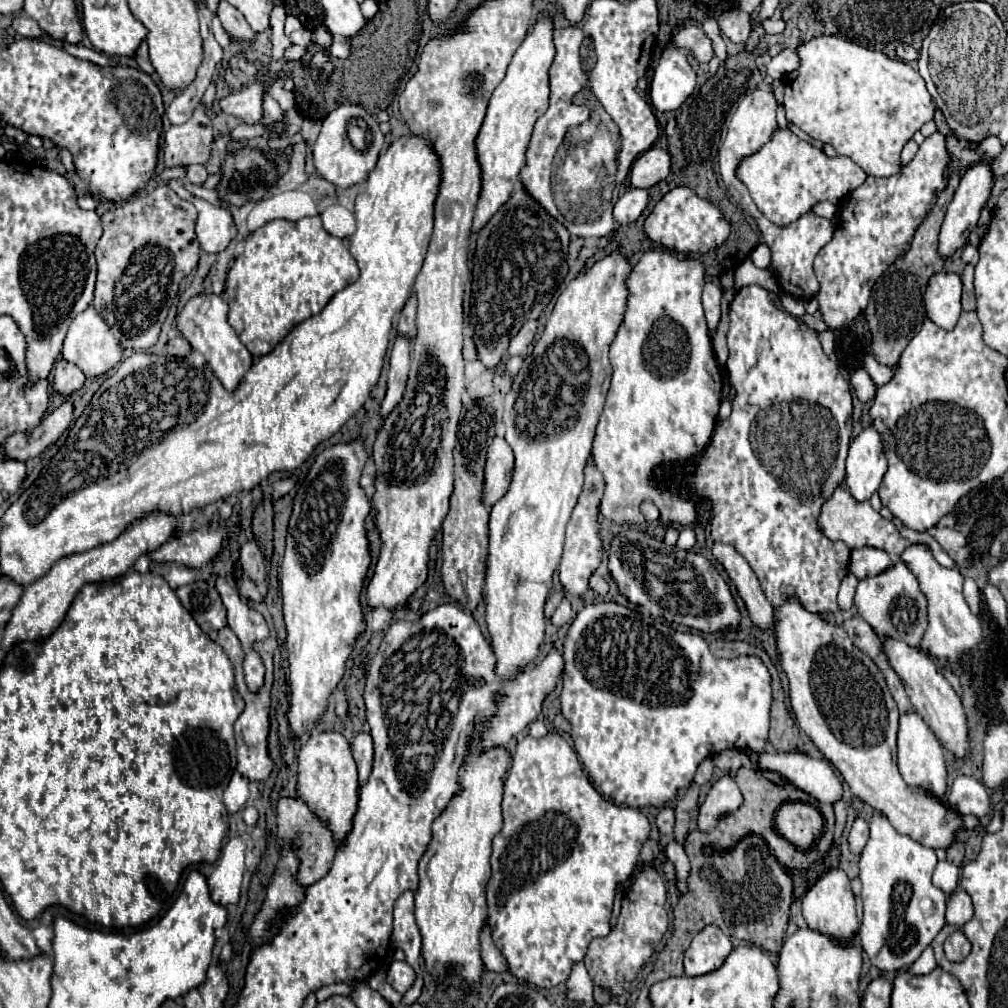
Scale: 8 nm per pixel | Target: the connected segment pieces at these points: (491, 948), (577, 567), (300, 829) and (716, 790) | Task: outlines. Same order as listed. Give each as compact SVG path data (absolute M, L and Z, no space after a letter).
M488 925L482 929L480 941L482 941L482 959L484 959L486 969L488 971L496 971L496 973L508 973L510 967L508 967L502 951L498 951L498 947L494 945L494 941L490 937L490 927Z
M588 465L584 473L586 473L584 491L582 491L582 495L580 495L580 499L572 511L568 527L566 527L564 555L560 559L560 583L572 595L582 595L588 589L588 579L600 563L600 539L598 539L596 513L598 513L600 499L604 495L604 479L602 479L602 473L594 465Z
M280 799L280 803L278 803L278 837L280 837L282 849L288 849L288 845L292 845L294 839L300 843L300 847L298 847L298 857L302 861L300 873L298 873L300 885L308 887L328 875L334 855L336 855L336 845L334 845L332 833L326 829L326 825L322 821L318 821L310 813L310 809L300 799Z
M728 773L722 775L712 785L704 803L700 805L698 829L700 831L710 831L712 827L716 827L716 823L722 815L736 811L740 805L742 805L742 793L740 793L736 781Z

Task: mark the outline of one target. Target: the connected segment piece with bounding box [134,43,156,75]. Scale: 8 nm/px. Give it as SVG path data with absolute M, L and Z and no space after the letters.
M146 43L140 45L140 49L136 51L134 59L136 59L136 63L142 67L142 71L146 71L146 73L150 73L150 75L156 73L154 67L152 67L152 63L150 63L150 57L148 57L148 45L146 45Z

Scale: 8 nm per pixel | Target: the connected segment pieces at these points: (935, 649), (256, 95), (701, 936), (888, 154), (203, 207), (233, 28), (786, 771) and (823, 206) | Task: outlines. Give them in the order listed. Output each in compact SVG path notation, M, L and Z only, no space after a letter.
M912 543L902 551L900 561L910 567L920 583L920 591L928 599L928 627L924 631L920 649L934 659L960 659L982 641L980 619L970 611L962 595L962 575L958 569L944 569L934 559L932 551L924 543Z
M262 83L246 87L246 95L226 95L220 99L224 113L238 117L244 123L258 123L262 117Z
M708 925L694 937L690 947L686 949L684 971L690 977L716 971L718 967L722 967L730 951L732 951L730 937L726 937L718 927Z
M820 35L796 47L800 67L792 73L790 87L786 87L784 109L788 121L798 125L812 139L832 145L838 155L850 157L866 175L890 177L900 171L900 151L912 135L934 117L934 103L920 73L902 61L888 59L880 51L870 51L834 35Z
M177 180L168 181L168 186L182 199L191 201L198 209L196 235L204 253L220 253L236 235L236 227L228 209L210 205L188 192Z
M220 1L220 5L218 5L218 19L222 21L224 31L228 31L228 35L232 37L234 43L252 41L256 37L256 33L246 23L244 15L236 7L226 3L226 1Z
M766 751L762 755L748 753L760 769L774 771L786 781L806 791L820 803L834 803L842 797L842 785L836 779L832 767L824 759L814 759L802 753L774 753Z
M818 203L818 205L814 207L814 213L820 215L820 217L830 219L830 221L834 221L834 223L838 221L838 207L832 205L832 203Z

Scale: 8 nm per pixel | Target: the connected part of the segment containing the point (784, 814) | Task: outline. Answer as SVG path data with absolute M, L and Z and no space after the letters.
M790 801L776 813L776 831L800 849L808 849L822 829L822 815L808 803Z

